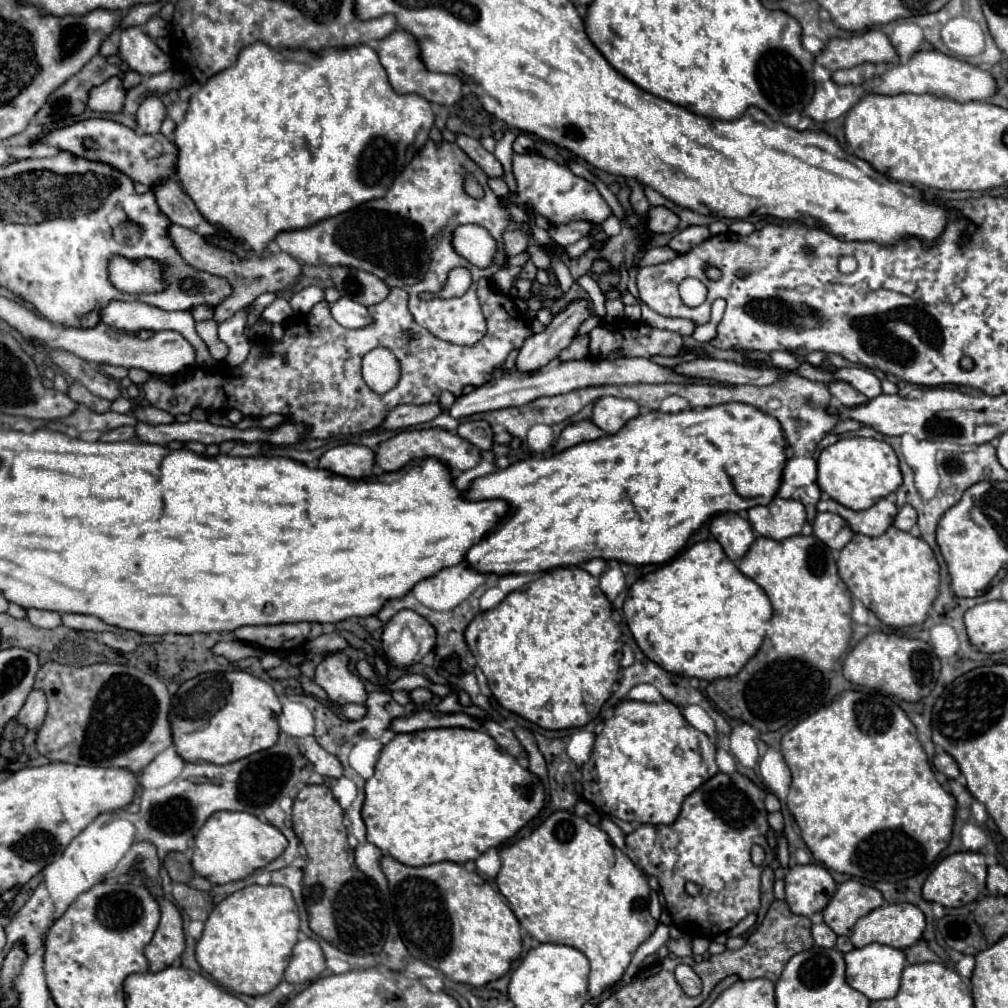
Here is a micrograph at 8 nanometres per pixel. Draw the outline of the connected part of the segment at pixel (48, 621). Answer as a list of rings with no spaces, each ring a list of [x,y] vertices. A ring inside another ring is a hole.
[[[28,610],[28,620],[40,628],[56,628],[62,624],[60,614],[48,610]]]

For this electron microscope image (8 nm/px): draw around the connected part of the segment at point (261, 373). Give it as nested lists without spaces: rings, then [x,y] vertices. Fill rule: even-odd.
[[[486,278],[478,280],[476,294],[478,294],[478,300],[482,300],[482,312],[484,312],[488,330],[486,330],[484,338],[480,342],[476,342],[474,346],[456,346],[456,344],[438,340],[436,336],[430,336],[422,326],[414,324],[410,310],[408,310],[408,292],[402,288],[392,288],[390,296],[382,304],[368,308],[370,314],[374,316],[374,324],[370,324],[370,328],[350,330],[350,328],[340,326],[332,318],[328,302],[320,302],[314,306],[314,310],[310,314],[296,316],[296,318],[292,318],[292,322],[286,324],[286,334],[284,334],[282,342],[278,342],[278,344],[272,340],[256,342],[242,366],[238,366],[234,370],[228,366],[218,366],[216,372],[192,368],[190,372],[184,372],[180,376],[152,376],[148,382],[144,382],[144,394],[152,406],[166,410],[174,416],[190,414],[194,410],[194,406],[206,408],[206,410],[220,410],[220,406],[222,406],[222,408],[236,408],[244,416],[290,414],[294,422],[310,424],[308,438],[330,438],[330,436],[338,436],[338,434],[368,432],[368,430],[378,428],[382,424],[382,420],[386,418],[386,412],[390,412],[392,408],[396,408],[400,404],[434,404],[434,402],[438,402],[438,398],[444,390],[452,392],[454,396],[460,396],[464,386],[478,388],[478,386],[490,382],[494,378],[494,370],[506,362],[508,354],[512,350],[522,348],[524,340],[532,336],[532,328],[526,324],[526,320],[522,318],[522,322],[518,322],[518,310],[516,310],[512,296],[504,296],[498,290],[494,290],[492,282]],[[376,346],[390,348],[402,364],[402,376],[400,376],[398,386],[386,394],[372,392],[360,374],[360,364],[362,364],[364,354]],[[258,348],[274,348],[274,356],[270,356],[270,360],[258,360]],[[284,354],[288,356],[286,364],[282,362]],[[172,398],[176,398],[174,406],[170,404]]]

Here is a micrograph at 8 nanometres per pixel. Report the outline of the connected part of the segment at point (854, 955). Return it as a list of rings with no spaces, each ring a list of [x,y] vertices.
[[[868,944],[866,948],[854,948],[852,952],[844,954],[846,960],[846,980],[848,984],[862,992],[870,1000],[884,1000],[894,998],[900,988],[900,976],[906,966],[906,956],[898,948],[890,948],[884,944]]]

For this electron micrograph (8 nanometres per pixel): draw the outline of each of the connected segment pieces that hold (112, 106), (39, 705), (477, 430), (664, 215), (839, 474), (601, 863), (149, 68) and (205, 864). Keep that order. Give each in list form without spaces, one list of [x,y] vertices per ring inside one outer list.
[[[112,76],[88,92],[86,106],[96,112],[120,112],[124,104],[124,96],[126,90],[122,86],[122,80],[118,76]]]
[[[32,690],[26,704],[18,714],[18,722],[24,724],[28,730],[38,730],[46,716],[46,696],[42,690]]]
[[[476,420],[476,422],[464,422],[458,426],[458,436],[468,440],[470,444],[478,446],[480,450],[492,450],[494,446],[494,432],[488,422]]]
[[[664,206],[650,208],[648,214],[650,214],[650,220],[648,220],[648,230],[650,232],[664,234],[664,232],[672,232],[672,230],[678,228],[678,222],[680,222],[678,216],[672,210],[664,208]]]
[[[852,436],[842,438],[820,452],[816,484],[842,506],[852,510],[866,510],[902,484],[902,472],[898,466],[898,456],[886,442]]]
[[[558,810],[550,814],[528,838],[522,838],[500,850],[502,868],[498,872],[498,890],[510,902],[518,922],[538,942],[568,944],[584,952],[590,960],[588,992],[598,998],[604,988],[616,984],[628,968],[636,948],[650,938],[658,922],[650,916],[650,886],[640,868],[614,846],[600,826],[588,824],[572,810]]]
[[[138,26],[122,30],[120,56],[138,74],[160,74],[160,72],[172,68],[170,58]]]
[[[216,812],[206,820],[194,840],[192,868],[212,884],[228,884],[250,876],[284,854],[288,840],[268,822],[250,816],[248,812]]]

